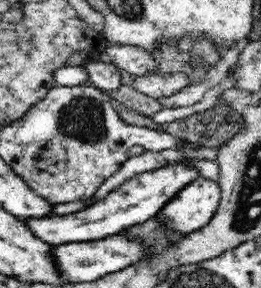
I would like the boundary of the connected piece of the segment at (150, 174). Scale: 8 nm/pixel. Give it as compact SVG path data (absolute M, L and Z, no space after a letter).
M177 161L176 163L170 163L167 164L166 166L156 168L156 170L151 170L145 173L140 173L137 174L136 176L133 176L132 178L128 179L125 181L123 184L121 184L117 189L114 189L111 192L108 192L106 196L102 198L102 200L96 201L94 204L90 206L86 206L86 208L82 211L79 212L74 212L73 214L68 214L66 216L46 216L45 219L23 219L22 217L20 218L20 221L23 221L24 224L28 224L29 228L32 229L34 233L38 237L40 237L44 241L48 241L49 244L54 244L54 245L61 245L61 244L68 244L68 243L73 243L74 241L88 241L88 240L102 240L103 237L106 236L114 236L115 233L120 233L122 232L125 228L134 226L134 224L140 224L142 222L146 222L146 220L150 220L150 218L153 218L158 214L159 210L163 207L164 204L167 203L174 195L179 191L179 189L184 188L186 184L190 184L192 180L196 180L196 178L200 177L200 171L198 171L198 167L194 167L192 163L186 163L186 161Z

